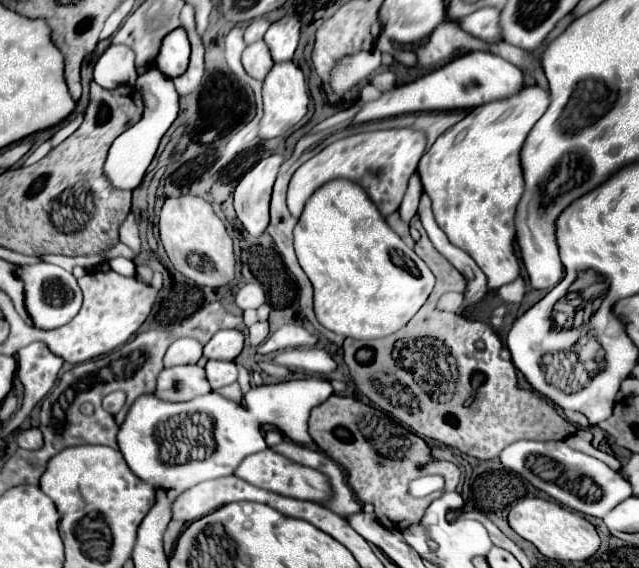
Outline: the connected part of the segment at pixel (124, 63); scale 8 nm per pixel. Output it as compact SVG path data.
M110 45L104 55L96 61L94 81L106 89L118 85L134 87L138 79L134 65L134 51L128 45Z

